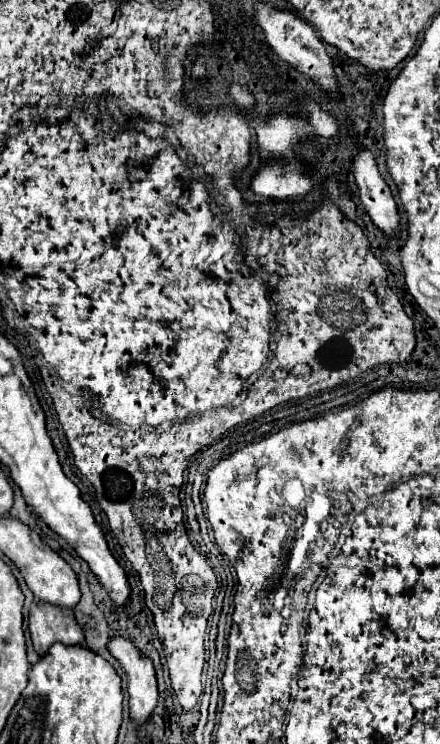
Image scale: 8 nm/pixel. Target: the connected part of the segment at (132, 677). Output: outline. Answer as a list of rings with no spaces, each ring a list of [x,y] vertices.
[[[115,637],[109,641],[111,655],[121,663],[127,675],[127,691],[129,691],[129,715],[141,727],[149,721],[157,705],[157,681],[153,661],[139,653],[139,649],[123,637]]]

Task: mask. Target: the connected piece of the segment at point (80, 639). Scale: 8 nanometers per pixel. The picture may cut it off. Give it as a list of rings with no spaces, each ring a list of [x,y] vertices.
[[[35,603],[31,607],[29,631],[33,639],[33,649],[39,657],[45,657],[49,647],[57,641],[63,645],[85,643],[83,629],[77,625],[73,613],[45,603]]]

